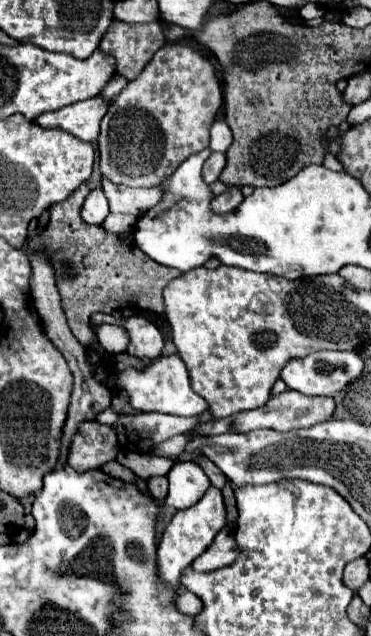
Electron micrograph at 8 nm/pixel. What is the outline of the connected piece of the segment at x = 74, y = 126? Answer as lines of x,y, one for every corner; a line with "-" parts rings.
94,96
56,112
42,112
36,122
44,128
62,128
84,142
94,142
100,134
100,120
106,114
108,106
108,100

